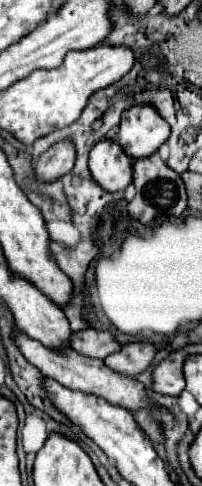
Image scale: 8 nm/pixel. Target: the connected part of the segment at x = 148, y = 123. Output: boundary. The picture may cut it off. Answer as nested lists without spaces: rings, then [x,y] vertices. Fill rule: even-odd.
[[[138,103],[122,113],[118,143],[132,159],[156,153],[168,135],[170,125],[152,103]]]

